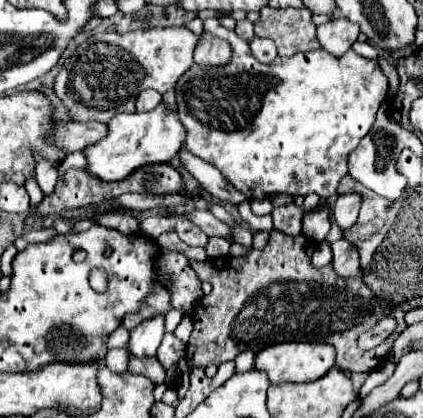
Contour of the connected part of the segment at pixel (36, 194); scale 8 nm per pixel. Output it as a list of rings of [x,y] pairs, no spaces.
[[[34,176],[26,182],[26,190],[28,190],[28,194],[30,194],[30,204],[32,204],[32,206],[42,200],[42,190],[40,190],[40,186],[38,186],[38,182],[36,182]]]

